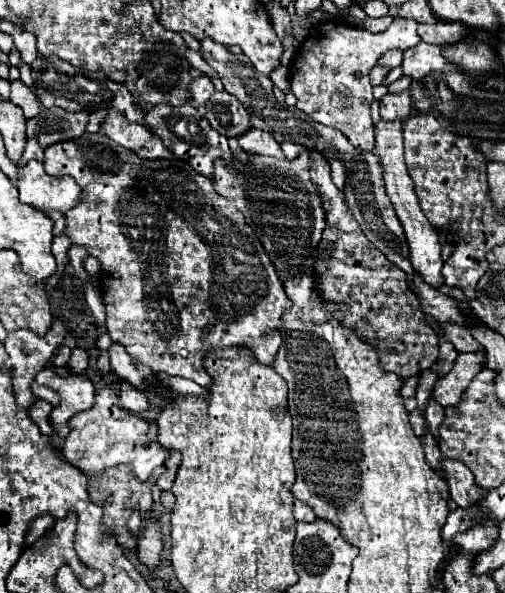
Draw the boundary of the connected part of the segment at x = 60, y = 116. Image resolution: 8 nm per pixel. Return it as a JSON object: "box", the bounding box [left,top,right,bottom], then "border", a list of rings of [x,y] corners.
{"box":[26,108,88,148],"border":[[[42,108],[42,112],[28,120],[26,124],[26,134],[28,138],[36,138],[42,148],[62,142],[62,140],[74,140],[80,138],[86,130],[88,116],[86,112],[70,114],[60,108]]]}

